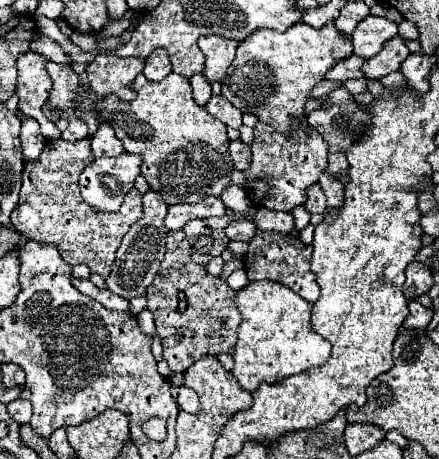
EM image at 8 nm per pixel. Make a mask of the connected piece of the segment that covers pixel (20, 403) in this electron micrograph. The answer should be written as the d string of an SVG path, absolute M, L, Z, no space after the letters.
M21 397L15 399L15 401L7 405L7 409L17 423L21 423L21 425L29 423L29 419L31 419L31 403L27 399L21 399Z

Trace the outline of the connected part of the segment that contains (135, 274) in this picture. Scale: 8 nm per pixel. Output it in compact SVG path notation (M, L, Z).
M147 191L143 195L143 217L129 229L129 233L123 237L121 247L117 249L115 265L111 269L111 275L105 279L107 289L123 299L133 299L137 295L143 295L149 283L153 281L159 263L163 261L165 253L165 237L167 237L167 227L163 225L163 219L167 215L167 205L161 199L159 193Z

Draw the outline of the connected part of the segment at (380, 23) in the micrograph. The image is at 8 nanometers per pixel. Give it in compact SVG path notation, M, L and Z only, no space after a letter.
M367 15L353 31L353 53L363 59L371 59L381 51L383 43L395 35L397 35L397 23L385 17Z

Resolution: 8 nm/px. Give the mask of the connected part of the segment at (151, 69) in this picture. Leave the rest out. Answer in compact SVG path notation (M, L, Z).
M155 49L149 59L145 61L145 69L143 75L147 79L163 79L165 75L171 73L171 61L165 49Z

